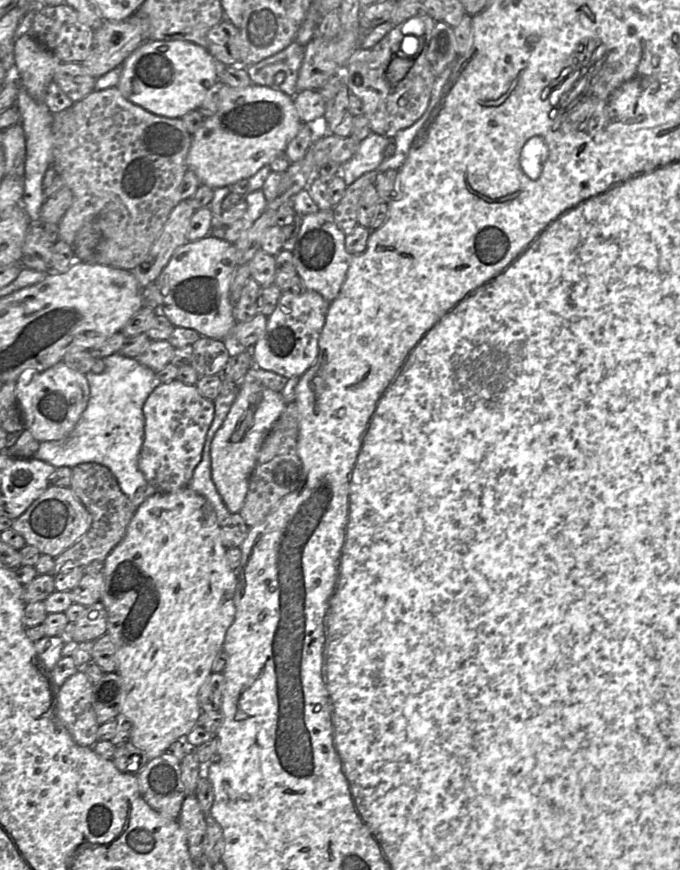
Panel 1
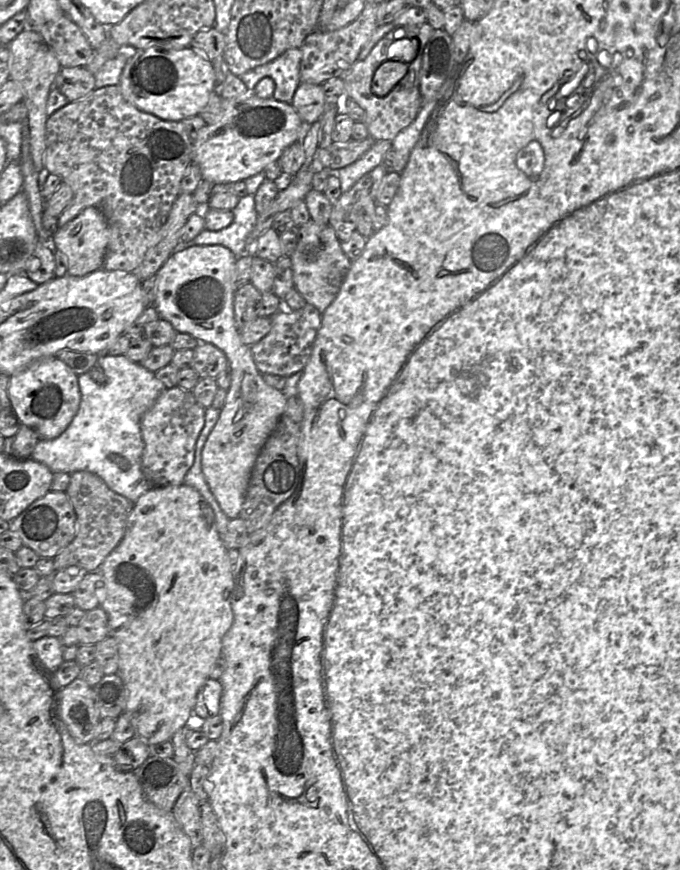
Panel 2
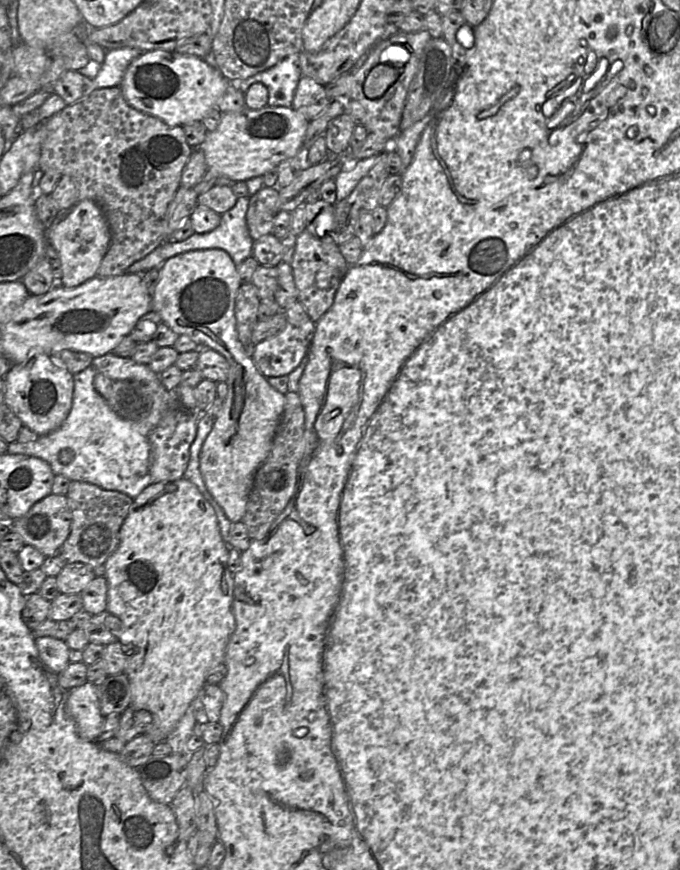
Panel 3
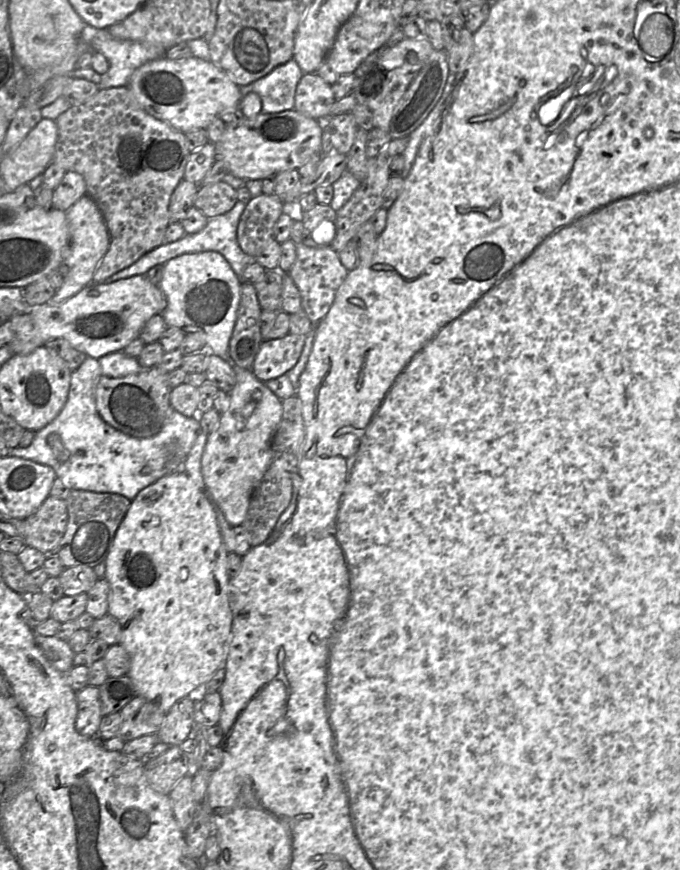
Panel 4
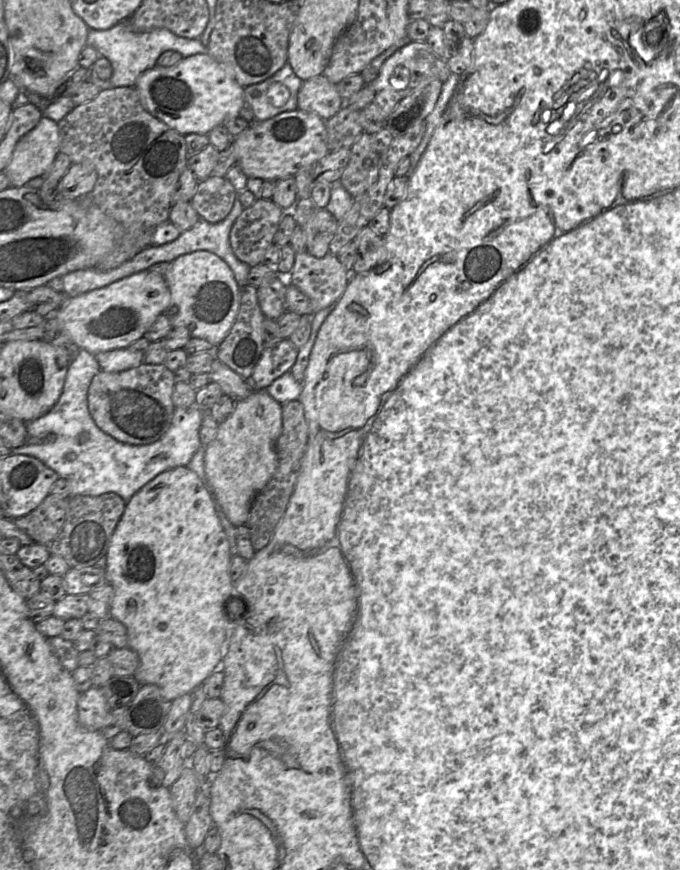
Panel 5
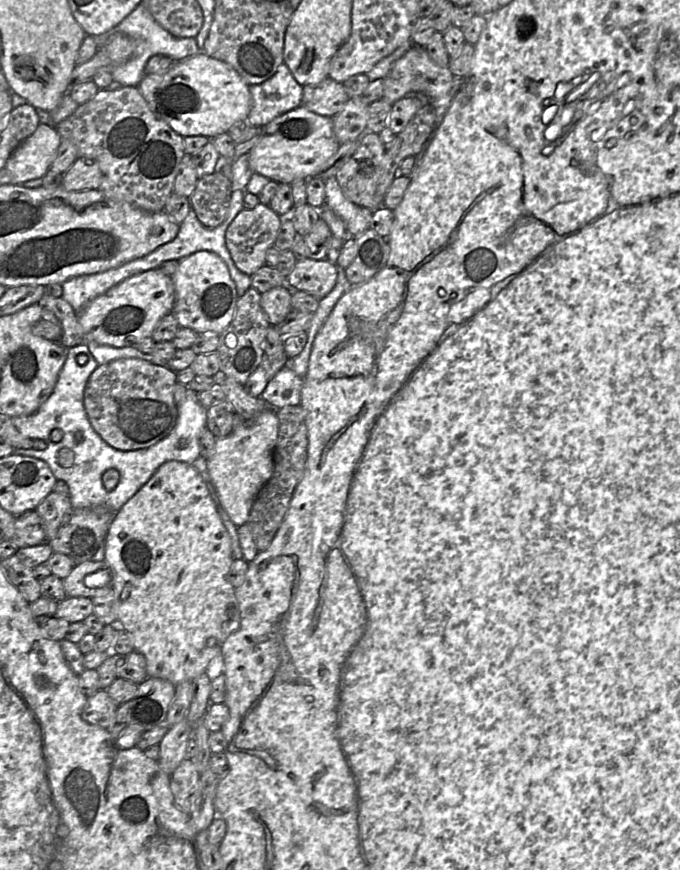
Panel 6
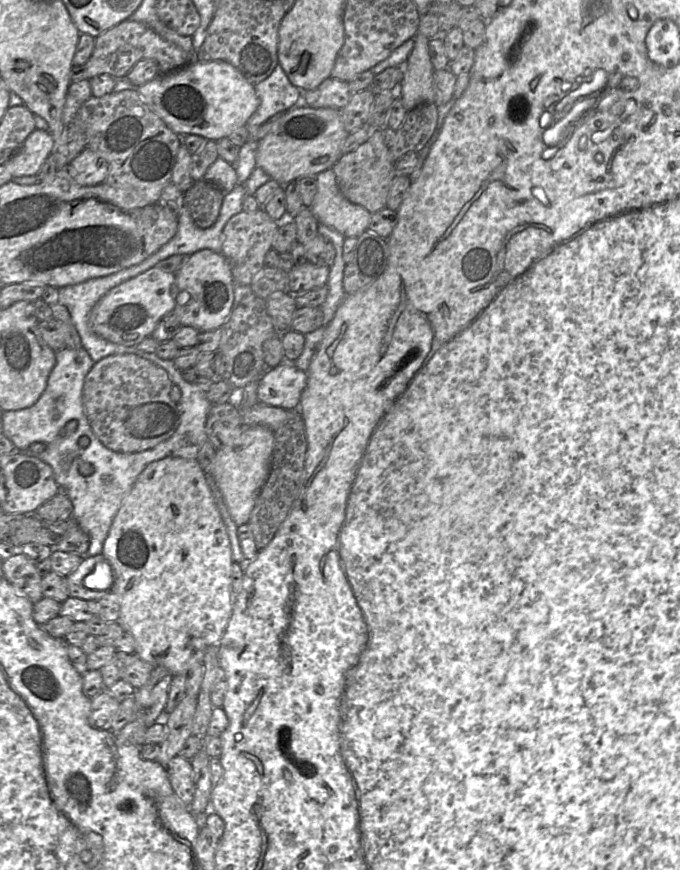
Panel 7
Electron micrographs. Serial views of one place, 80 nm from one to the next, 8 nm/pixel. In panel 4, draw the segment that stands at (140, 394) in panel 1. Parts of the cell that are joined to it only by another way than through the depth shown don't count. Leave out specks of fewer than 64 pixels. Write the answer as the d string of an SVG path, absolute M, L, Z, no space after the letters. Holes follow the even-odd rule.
M122 351L109 353L99 359L87 356L84 362L71 373L68 398L58 416L45 427L35 432L33 441L29 446L18 446L10 449L10 455L50 466L54 469L57 477L71 490L116 493L129 500L133 500L142 489L154 483L159 478L176 470L182 470L183 462L201 431L199 417L185 416L170 406L167 410L167 417L164 424L157 434L148 438L135 438L108 425L97 412L95 385L99 376L124 377L139 373L143 368L137 358L127 356ZM50 433L58 434L63 446L70 451L71 456L68 461L61 463L56 459L52 447L46 441Z

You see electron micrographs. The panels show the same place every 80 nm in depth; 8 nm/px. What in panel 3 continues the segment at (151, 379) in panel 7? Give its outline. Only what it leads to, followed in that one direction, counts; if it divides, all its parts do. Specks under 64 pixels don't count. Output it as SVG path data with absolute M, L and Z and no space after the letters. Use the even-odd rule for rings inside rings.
M100 372L94 377L94 388L122 418L145 418L153 405L151 388L136 380L114 380Z

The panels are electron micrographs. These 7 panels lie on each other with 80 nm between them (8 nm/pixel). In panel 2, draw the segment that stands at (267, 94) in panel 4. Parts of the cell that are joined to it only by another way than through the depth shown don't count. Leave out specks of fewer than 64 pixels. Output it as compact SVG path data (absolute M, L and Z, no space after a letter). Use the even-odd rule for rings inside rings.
M291 48L274 60L260 65L240 76L247 89L253 90L263 78L269 77L275 83L273 98L291 103L300 84L301 48Z

